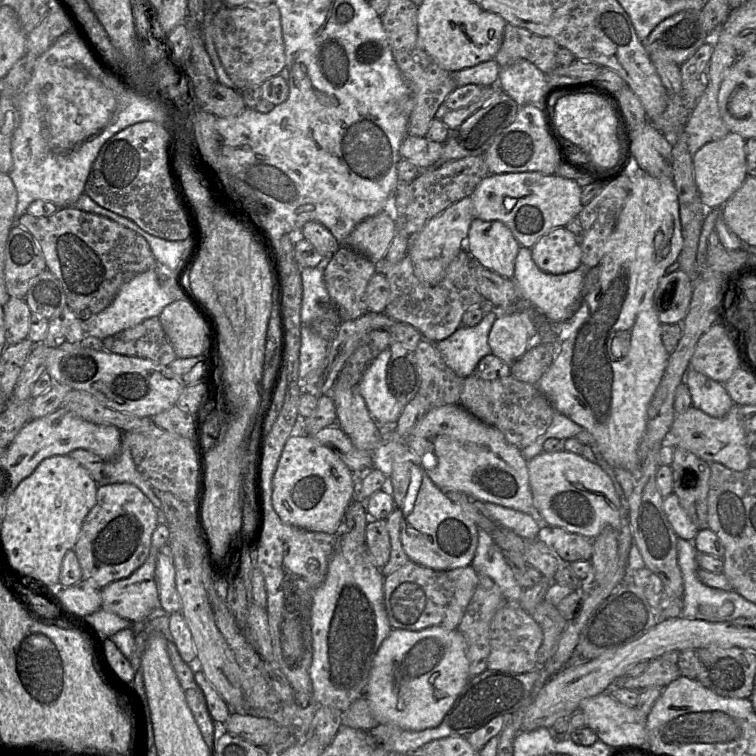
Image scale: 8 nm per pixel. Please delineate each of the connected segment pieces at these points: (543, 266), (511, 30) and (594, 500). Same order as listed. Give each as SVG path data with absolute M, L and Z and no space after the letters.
M566 227L555 228L542 236L531 253L538 268L550 274L572 272L582 264L581 245Z
M507 23L501 47L494 60L503 68L525 59L547 75L558 66L558 48L559 45L551 37L539 36L525 28Z
M566 450L544 452L527 461L529 484L533 503L540 520L549 526L561 527L593 540L604 528L610 526L620 532L622 526L622 502L617 495L610 476L599 466L582 455Z

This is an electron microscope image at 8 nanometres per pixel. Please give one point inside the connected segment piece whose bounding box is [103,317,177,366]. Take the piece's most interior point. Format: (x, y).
(147, 340)

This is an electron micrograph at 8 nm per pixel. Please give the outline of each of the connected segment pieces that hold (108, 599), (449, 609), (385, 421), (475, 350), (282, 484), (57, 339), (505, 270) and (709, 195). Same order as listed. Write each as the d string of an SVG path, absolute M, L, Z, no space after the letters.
M159 524L152 534L151 547L147 559L129 577L116 580L101 589L102 607L131 622L146 621L160 607L159 591L155 580L157 553L169 541L170 529L167 524Z
M409 560L384 578L384 605L392 629L419 631L431 626L457 630L478 585L478 574L470 565L434 570Z
M383 350L369 365L357 388L364 398L368 411L383 430L394 430L404 405L389 391L386 374L391 350Z
M486 299L480 307L484 315L477 325L461 326L449 337L434 343L446 365L462 378L474 374L478 362L492 353L488 335L497 315L492 311L493 304Z
M293 433L287 439L273 477L272 494L273 508L284 523L308 531L339 534L346 509L354 500L356 491L355 474L330 448L303 433Z
M66 306L55 318L49 320L44 343L49 347L58 347L65 342L80 343L85 337L85 323Z
M472 220L466 248L471 257L485 268L513 279L520 247L511 230L501 221Z
M730 132L724 138L705 144L693 155L695 183L707 209L723 207L748 176L745 142L740 134Z

